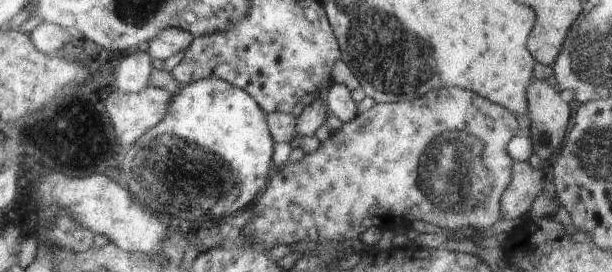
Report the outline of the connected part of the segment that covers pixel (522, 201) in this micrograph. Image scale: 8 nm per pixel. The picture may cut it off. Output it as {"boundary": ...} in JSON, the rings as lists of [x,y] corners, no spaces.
{"boundary":[[[513,161],[512,182],[500,198],[502,219],[516,220],[528,213],[543,184],[542,167],[534,168],[528,161]]]}

